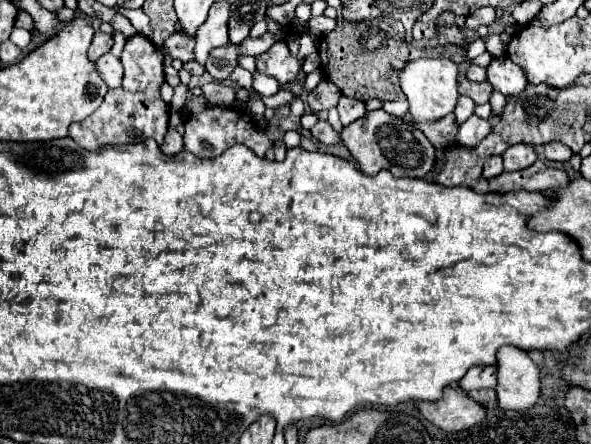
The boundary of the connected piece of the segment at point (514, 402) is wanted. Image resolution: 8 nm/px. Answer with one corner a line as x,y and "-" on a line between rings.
502,346
498,350
498,404
504,410
528,410
540,400
540,370
528,352

